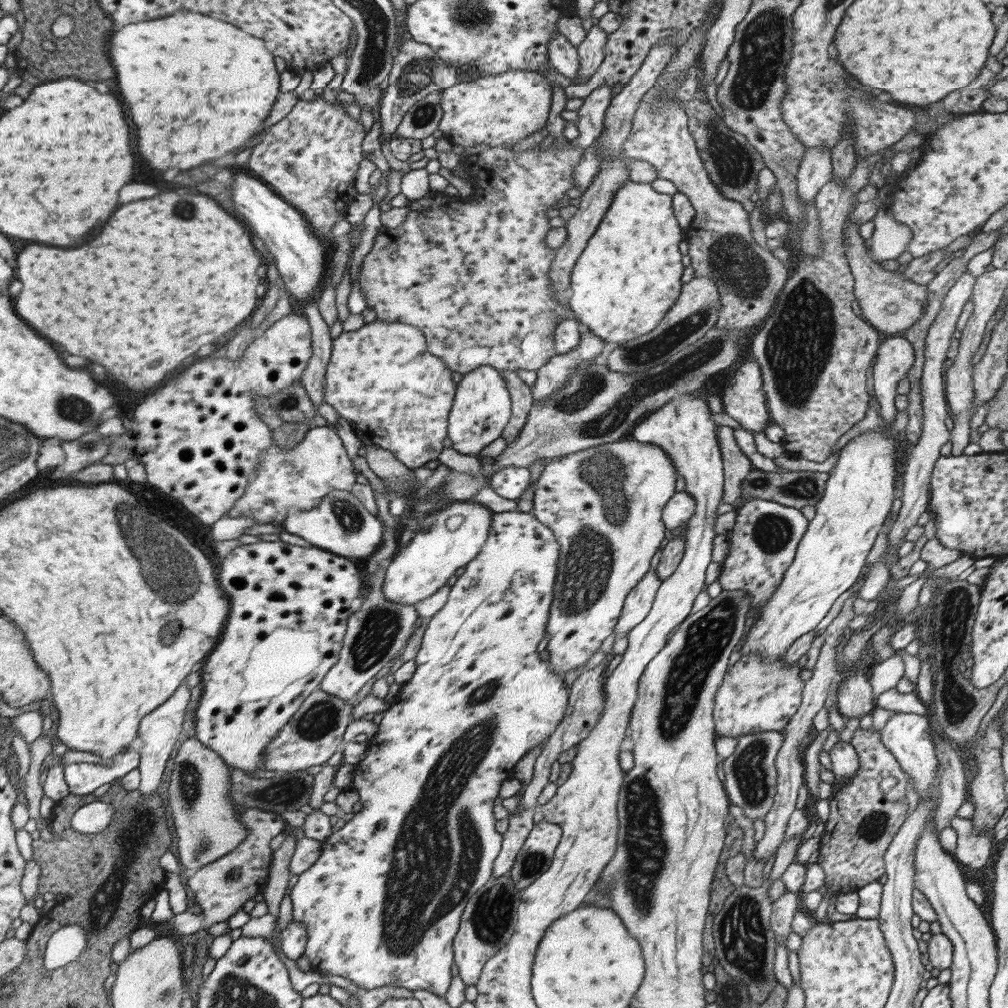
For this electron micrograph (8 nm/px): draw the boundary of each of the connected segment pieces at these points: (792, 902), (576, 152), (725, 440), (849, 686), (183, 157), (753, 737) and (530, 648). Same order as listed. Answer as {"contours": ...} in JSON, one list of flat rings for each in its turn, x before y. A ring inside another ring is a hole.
{"contours":[[[786,889,778,900,772,902,770,920,776,941,785,943,786,937,792,932,791,922,796,910,798,910,798,904,800,904,799,897,799,894]],[[565,137,565,140,568,143,564,143,562,148,559,150,557,149,555,145,555,141,552,139,547,139,545,141,542,141,541,144,539,144,536,148,534,148,530,152,513,152,512,148,514,145,502,145,502,147,490,147,490,145,474,145,474,147,466,147,462,149,458,149,458,153,460,155,460,165,459,168,464,168,466,172,470,173,472,175,473,185,476,189,476,194,474,199,472,198,463,198,461,195,455,193,454,191,449,192,433,192,430,191,430,193,424,195,422,198,416,199,414,203,408,204,408,207,410,209,410,213,406,220,399,225,396,228,386,228,383,227,380,229,377,235,377,239,374,243,374,246,370,250,370,252,363,258,363,263,360,266,360,273,358,275,358,279,361,280,361,287,363,288,363,293,366,295,366,302,367,307,370,306,370,308,374,308,374,312,376,312,376,316,378,320,385,320,388,322,403,322,404,324,409,324,415,327,418,327,425,336,425,339,427,340,427,346,428,352,432,353,432,356,436,356,436,358,440,358,446,366,448,366,448,370,454,372,460,372,463,376,468,374,468,372,472,370,476,370,476,368,480,368,480,366,490,366,494,368,494,370,498,370,500,372,504,370,510,370,510,371,518,371,518,370,529,370,529,371,538,371,542,366,546,365,546,362,552,358,552,356,556,356,556,346,554,344,553,334,555,331,555,328,557,327,557,324,559,323,557,320,558,318,564,318,564,312,566,312,565,307,561,306,555,298,553,298,553,288,551,288,551,282,549,282,549,270,551,267,551,260,554,260,555,257,555,249,554,248,548,248,545,245,545,242,543,241,545,239,546,233,551,230,549,225,549,218,546,216,546,211,549,208,552,208,558,200,561,198,564,198,566,195,566,191,570,190,570,188,573,186,573,174,575,166,583,159,583,154,586,153,586,150,580,149,580,147,576,147,576,145,572,145,572,140,568,140]],[[718,426,718,446,723,460,724,473,724,495,722,495,722,504,735,505,735,501,742,494,742,480,748,474,748,471,754,469,751,460,740,450,734,438,732,428,728,426]],[[862,667,854,668,854,672,850,673,845,680,839,684,837,707,846,720,849,718,861,719,876,707,876,696,872,685]],[[176,12,174,16,114,30,110,36,110,58,116,68,120,94,138,130,138,150,150,166,158,170,190,170,222,158,234,152,232,148,242,148,268,118,280,90,280,75,274,65,275,56,268,52,262,39,233,24,190,12]],[[777,730,745,734,737,738,738,744,734,753,723,762,724,788,732,805,742,808,750,818,765,818,774,804,777,793,777,770,775,760,782,748,785,736]],[[515,510,494,513,486,542,478,554,465,564,466,570,451,586,446,604,430,617,420,650,414,659,417,667,413,677,402,685,390,707,377,719,378,731,368,741,368,752,364,760,360,761,362,772,354,773,351,786,358,791,362,805,360,812,338,832,326,838,318,861,298,876,289,895,294,905,293,920,307,928,304,955,309,958,312,971,344,977,366,991,393,985,411,991,425,990,445,997,453,979,453,938,458,932,462,913,472,896,491,879,494,861,501,850,503,836,495,830,497,820,494,818,492,801,498,798,502,781,512,776,516,763,540,742,548,740,564,718,568,706,570,689,566,687,562,676,551,671,551,663,540,659,536,651,546,634,560,555,560,545,553,532,536,520,531,512]]]}

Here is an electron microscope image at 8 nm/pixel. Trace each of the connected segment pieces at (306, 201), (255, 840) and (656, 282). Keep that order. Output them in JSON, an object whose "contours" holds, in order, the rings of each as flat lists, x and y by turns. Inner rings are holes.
{"contours":[[[321,95,310,101,300,100,286,117,252,143,252,153,246,166,280,198,299,210,320,240,331,239,334,242,332,226,343,219,346,206,356,195,353,182,363,159,362,140,366,134,362,123,351,118,341,103,332,104]],[[260,809,242,810,239,820,248,829,248,836,244,838,244,842,226,856,204,866,196,873,190,873,188,888,195,894,196,903,202,908,201,916,206,920,207,927,229,921,246,902,261,893,269,878,273,857,270,842,278,834,284,833,286,828,282,814]],[[629,178,624,181,624,184,617,188,617,191,612,197,608,210,604,213,604,218,600,221,596,232,592,238,587,242,584,252,576,261,575,267,572,271,570,288,572,288,572,297,569,299,568,304,570,308,576,313,580,319,580,324,583,328,590,329,594,334,597,334,602,340,606,342,616,342,618,345,623,345,631,340,637,339,643,334,648,334,656,325,664,318,666,311,679,299,683,282,682,275,685,269,687,260,680,253,678,244,688,238,686,231,679,225,676,215,673,211,673,196,663,194,654,190,650,183,637,183]]]}

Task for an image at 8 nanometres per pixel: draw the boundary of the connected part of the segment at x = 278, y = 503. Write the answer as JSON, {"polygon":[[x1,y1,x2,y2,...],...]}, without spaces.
{"polygon":[[327,426,312,427,307,430,300,443,289,451,280,449,272,443,261,456,255,475,248,482,248,488,244,496,236,500,232,508,228,510,229,516,249,516,257,524,282,525,289,512,293,510,312,510,321,501,336,490,351,491,357,481,356,470,348,457,347,450,336,429]]}

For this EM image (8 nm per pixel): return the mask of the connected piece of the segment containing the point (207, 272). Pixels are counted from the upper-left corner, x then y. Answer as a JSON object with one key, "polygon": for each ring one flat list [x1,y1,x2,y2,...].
{"polygon":[[166,192,166,194,158,194,156,198,150,198,150,200,138,200,138,202,120,206,110,216,108,224,100,230,100,234,80,248,66,250,66,248,50,248,50,246,40,246,40,244,26,246,18,254,18,270,16,270,16,278,24,284,24,288,22,288,22,294,16,296,14,304,16,304,18,316,22,320,26,320,26,324,30,322,30,326,36,328,42,336,48,336,48,340,62,344,62,348,74,356,84,356,84,358,104,366,106,372,110,372,114,376,114,380,118,380,126,388,158,390,164,382,162,379,165,379,168,374,172,374,178,366,182,366,182,362,186,358,196,354,198,348,216,342,220,336,232,332,234,328,239,330,242,327,242,322,247,322,250,319,260,305,258,296,256,296,256,288,260,286,260,276,258,276,260,266,262,266,262,258,254,250,254,246,250,242,250,234,244,230,244,226,238,220,234,220,228,212,224,212,214,200,210,200,206,196]]}

